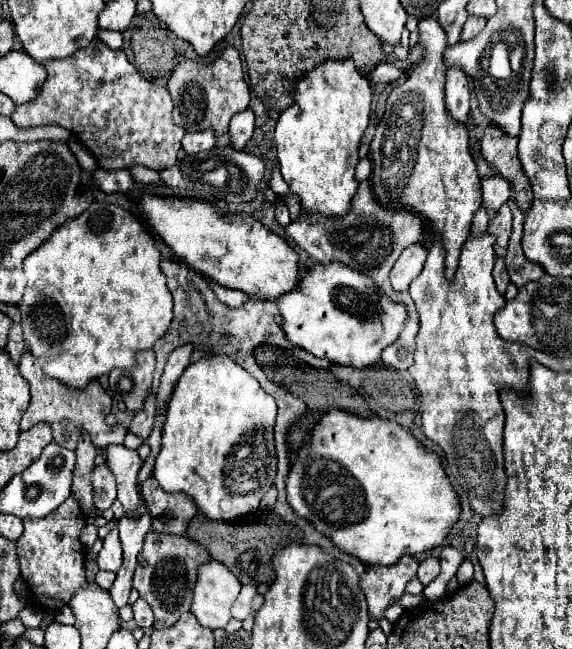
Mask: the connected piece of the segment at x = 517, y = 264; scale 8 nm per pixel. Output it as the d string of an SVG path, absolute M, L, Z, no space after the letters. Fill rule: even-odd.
M509 199L509 207L513 211L513 233L509 239L509 247L507 247L507 255L505 255L505 265L509 271L511 281L515 283L517 289L521 289L525 283L529 281L537 281L545 275L545 271L537 265L525 259L523 249L521 249L521 233L523 233L523 215L517 211L515 201Z

